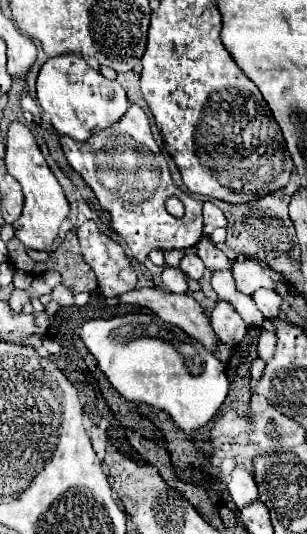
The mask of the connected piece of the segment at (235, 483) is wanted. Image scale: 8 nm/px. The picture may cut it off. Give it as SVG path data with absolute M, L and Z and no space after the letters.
M236 465L230 479L228 479L228 491L238 507L244 507L252 503L258 497L258 487L254 481L254 473L246 465Z

